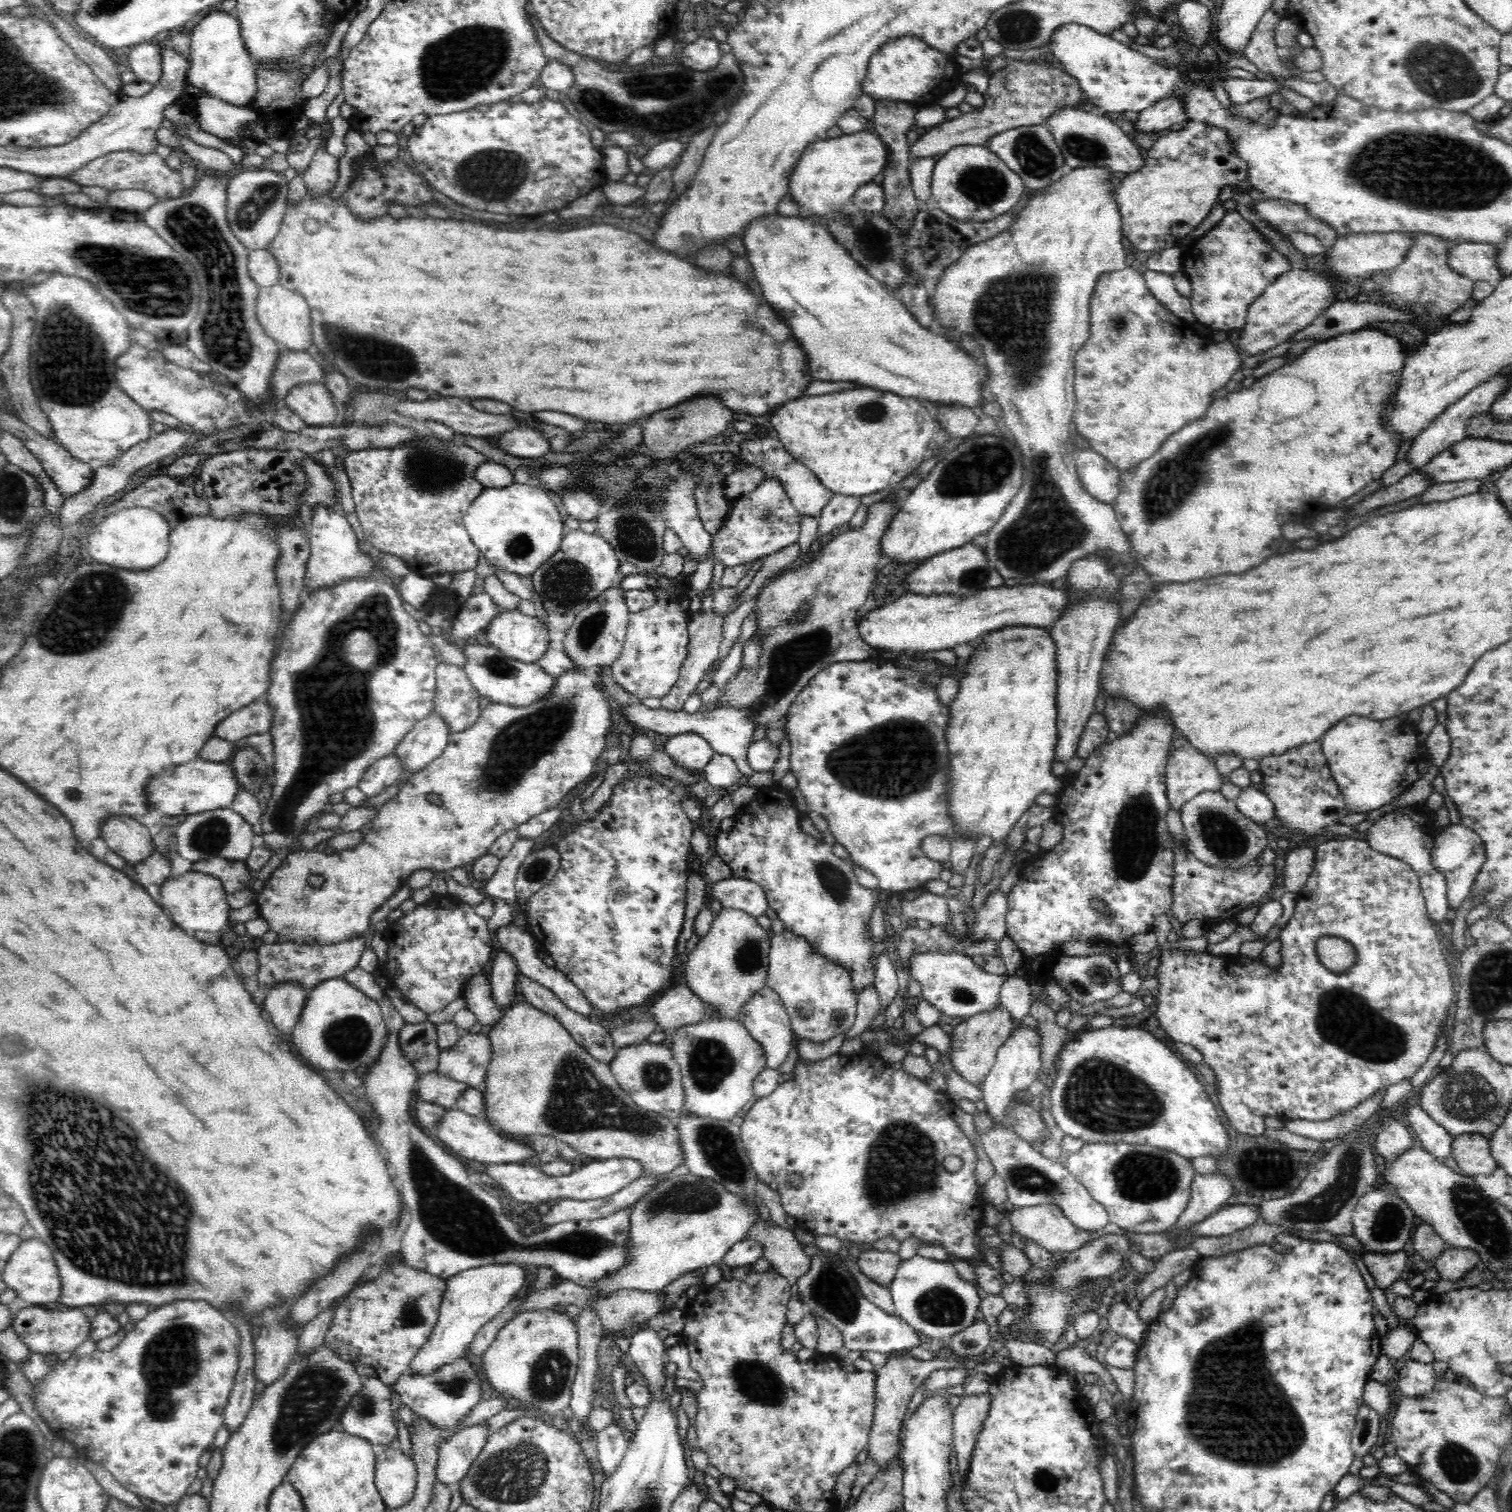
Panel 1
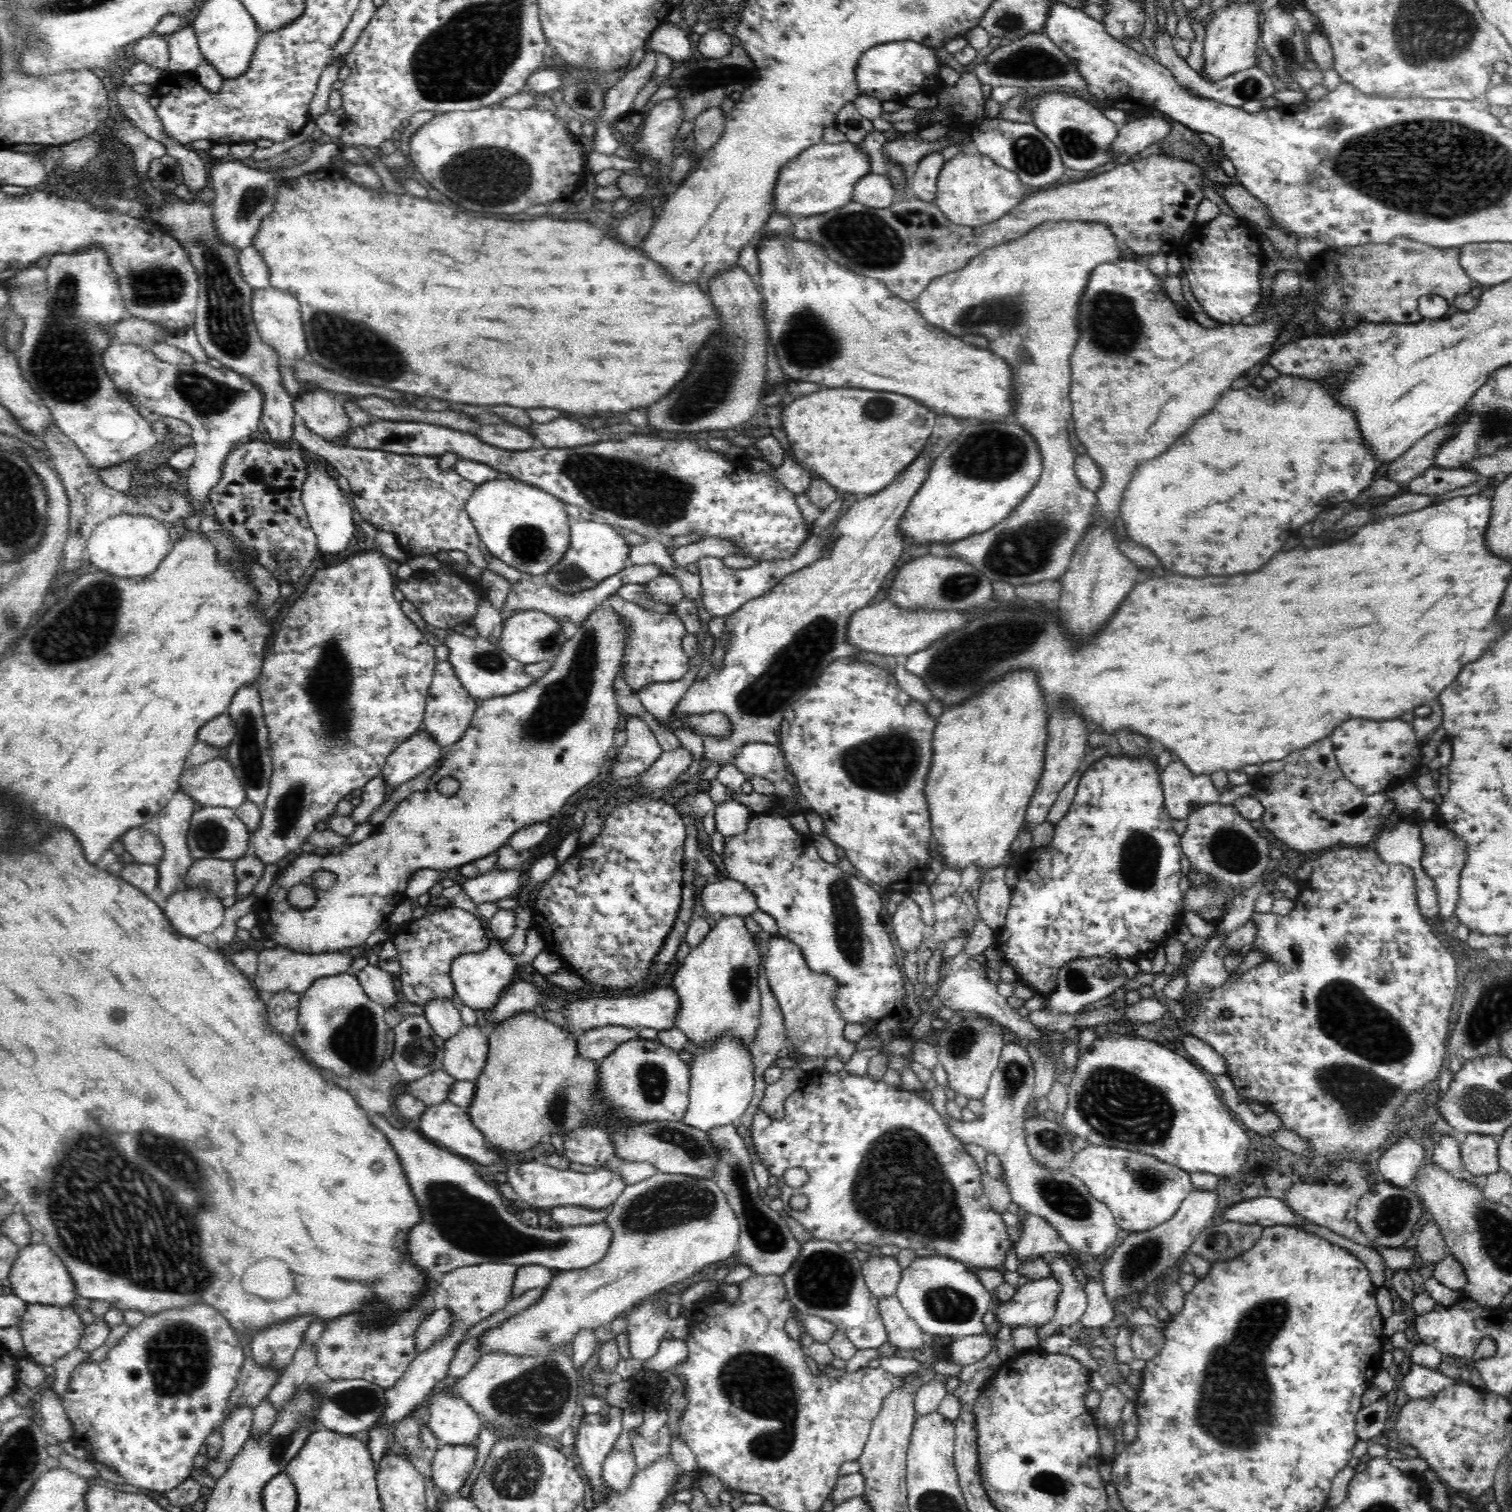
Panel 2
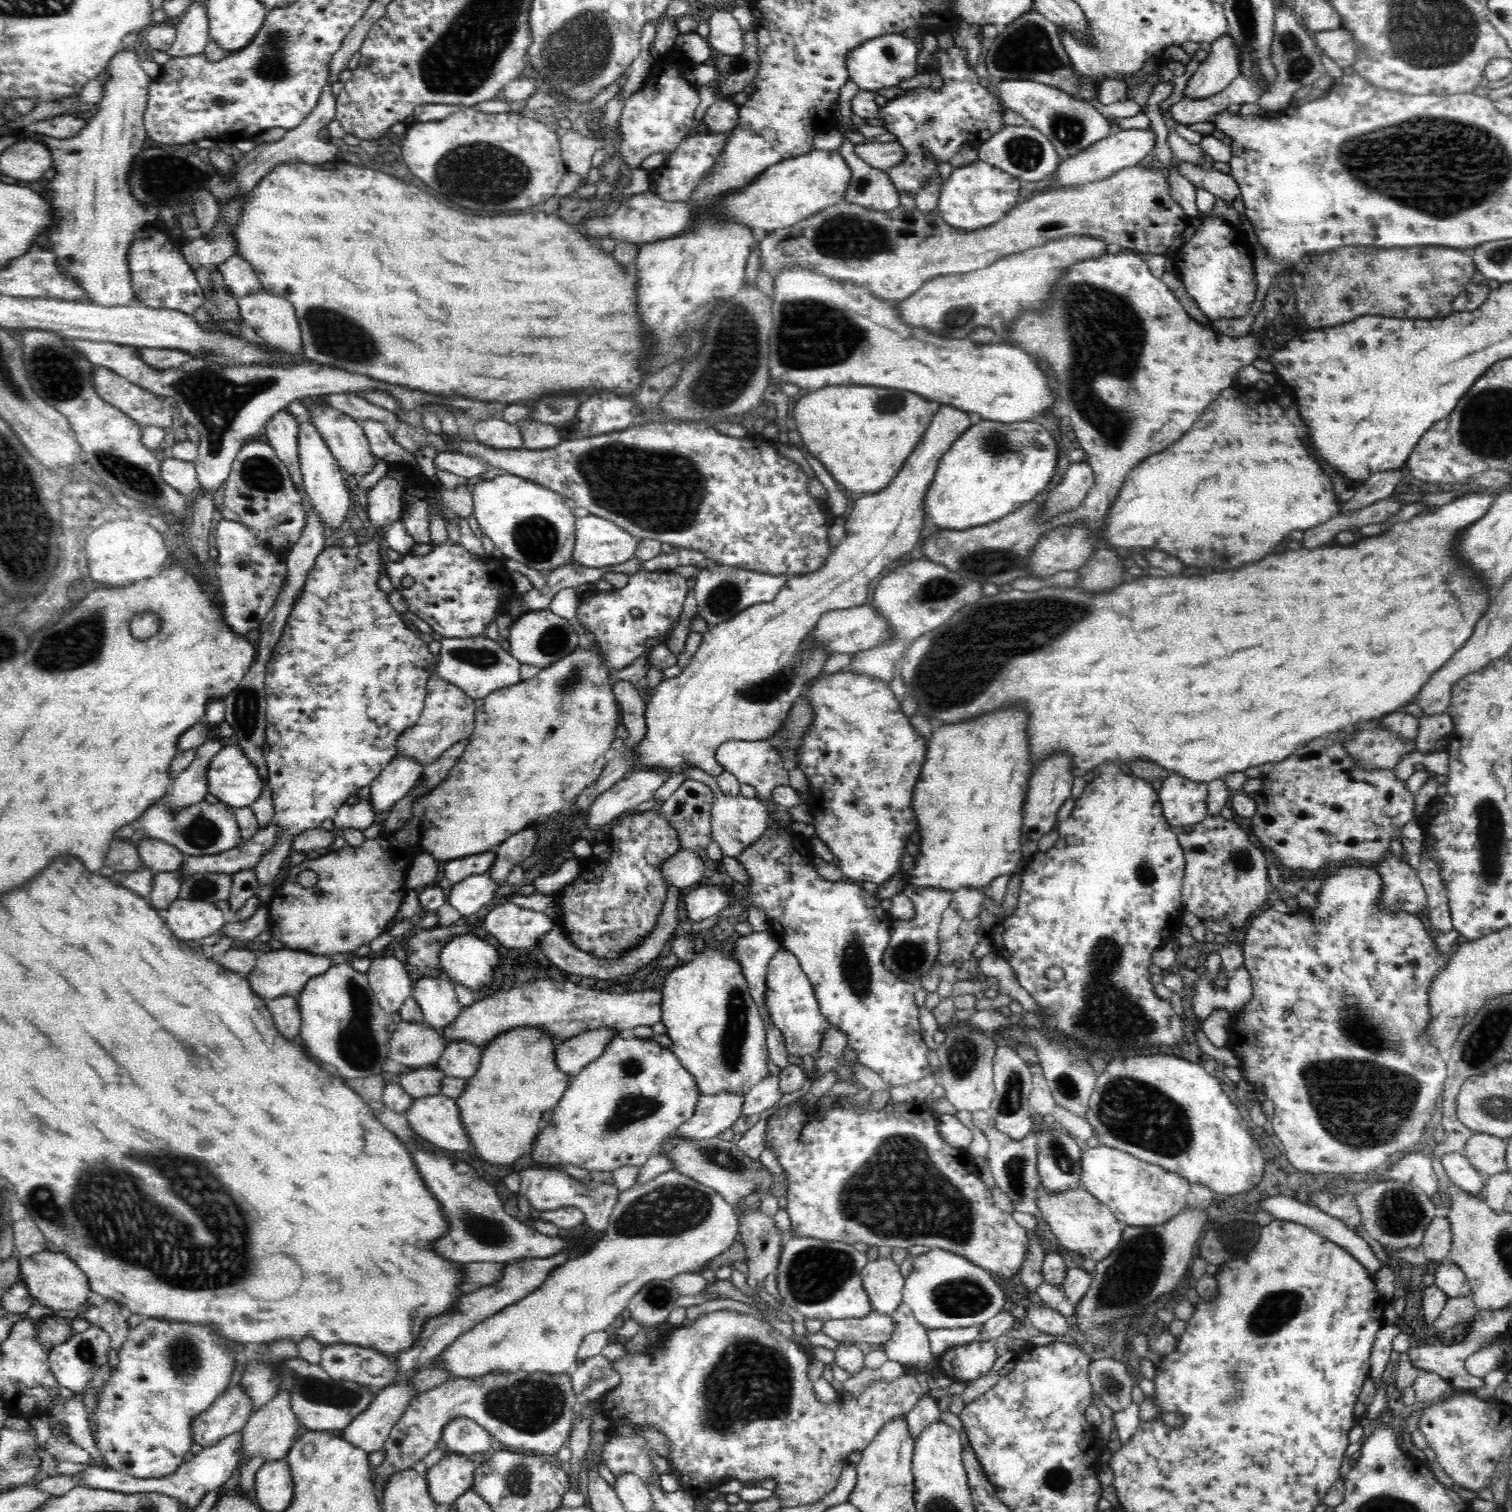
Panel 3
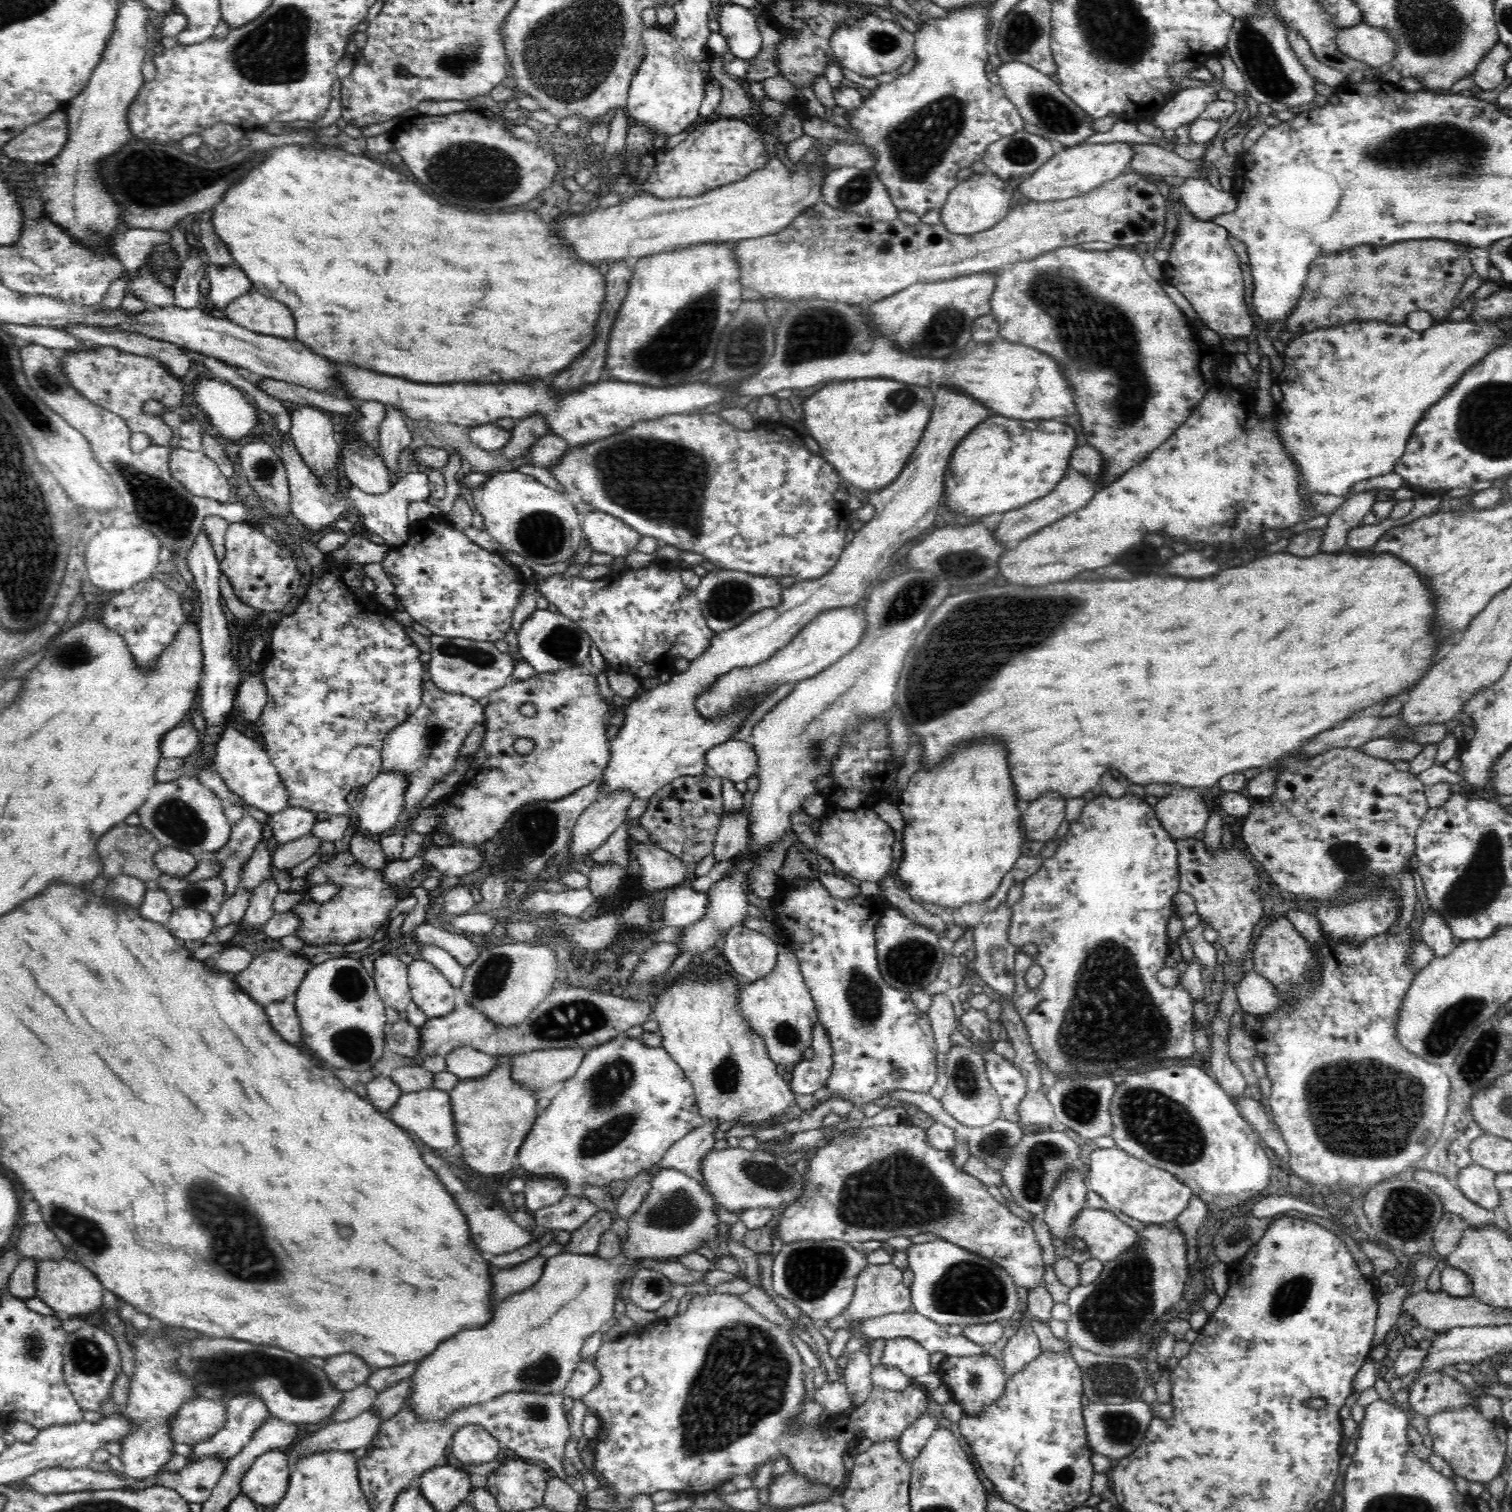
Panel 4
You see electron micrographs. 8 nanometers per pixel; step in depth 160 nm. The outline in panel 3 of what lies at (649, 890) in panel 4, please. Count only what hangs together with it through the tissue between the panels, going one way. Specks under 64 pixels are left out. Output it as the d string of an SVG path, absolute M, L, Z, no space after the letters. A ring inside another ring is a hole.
M681 849L679 852L664 859L659 868L667 886L689 888L692 884L700 882L704 872L704 861L697 852Z

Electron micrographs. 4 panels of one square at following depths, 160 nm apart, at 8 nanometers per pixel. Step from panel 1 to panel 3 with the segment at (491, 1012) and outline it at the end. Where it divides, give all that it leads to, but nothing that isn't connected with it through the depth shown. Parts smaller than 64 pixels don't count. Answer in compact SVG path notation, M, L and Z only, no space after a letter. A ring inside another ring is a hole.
M467 935L455 936L449 940L439 952L442 972L452 982L458 982L472 991L482 994L483 986L491 983L494 972L500 968L500 957L506 954L494 941L487 937Z

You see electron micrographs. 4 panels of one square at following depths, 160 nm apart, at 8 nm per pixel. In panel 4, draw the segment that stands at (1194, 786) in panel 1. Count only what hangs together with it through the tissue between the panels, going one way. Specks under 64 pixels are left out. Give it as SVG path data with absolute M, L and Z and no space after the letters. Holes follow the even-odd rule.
M1175 786L1155 806L1156 818L1174 841L1193 838L1198 832L1205 830L1210 808L1201 794L1204 789Z

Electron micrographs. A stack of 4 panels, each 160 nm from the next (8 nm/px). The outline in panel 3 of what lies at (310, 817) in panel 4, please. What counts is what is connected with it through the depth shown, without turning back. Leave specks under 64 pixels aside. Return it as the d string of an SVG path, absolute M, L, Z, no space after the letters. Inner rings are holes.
M271 823L266 829L260 829L252 839L241 842L234 848L213 855L187 855L181 868L181 876L185 881L196 872L222 872L233 875L244 868L255 868L262 856L266 856L280 838L281 829L277 824Z

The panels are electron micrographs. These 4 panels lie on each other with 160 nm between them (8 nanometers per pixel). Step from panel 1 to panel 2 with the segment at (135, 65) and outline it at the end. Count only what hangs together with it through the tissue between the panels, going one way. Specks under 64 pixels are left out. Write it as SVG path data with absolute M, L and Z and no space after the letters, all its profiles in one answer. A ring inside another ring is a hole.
M152 34L138 39L131 45L130 54L138 58L139 62L146 62L164 73L170 73L168 41L158 34Z

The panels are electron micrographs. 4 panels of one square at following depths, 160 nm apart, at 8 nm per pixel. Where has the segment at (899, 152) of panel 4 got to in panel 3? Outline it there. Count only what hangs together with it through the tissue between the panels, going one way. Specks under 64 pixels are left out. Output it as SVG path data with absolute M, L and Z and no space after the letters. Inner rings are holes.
M954 44L950 48L941 48L935 50L938 60L937 73L942 77L942 88L932 89L918 86L918 88L905 90L903 94L896 96L893 99L887 99L886 104L879 106L877 116L884 122L883 126L887 132L896 136L896 142L904 147L905 157L902 162L895 164L893 167L885 170L885 173L890 177L895 189L899 194L908 192L910 196L915 197L918 190L922 190L927 184L941 184L943 181L940 178L940 172L936 162L949 162L952 160L960 148L964 144L969 144L978 149L979 146L994 136L996 132L1000 132L1004 126L1007 126L1004 121L1004 106L998 95L992 95L988 88L985 88L983 82L983 72L979 72L976 68L970 67L966 61L966 49L958 47ZM926 154L932 156L932 160L926 158Z

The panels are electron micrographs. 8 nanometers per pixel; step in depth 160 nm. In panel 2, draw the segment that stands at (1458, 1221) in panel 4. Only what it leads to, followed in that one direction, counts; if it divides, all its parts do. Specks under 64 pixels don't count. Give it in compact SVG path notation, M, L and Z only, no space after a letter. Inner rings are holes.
M1428 1220L1422 1223L1417 1229L1416 1237L1415 1252L1418 1253L1423 1262L1436 1264L1449 1254L1436 1221Z

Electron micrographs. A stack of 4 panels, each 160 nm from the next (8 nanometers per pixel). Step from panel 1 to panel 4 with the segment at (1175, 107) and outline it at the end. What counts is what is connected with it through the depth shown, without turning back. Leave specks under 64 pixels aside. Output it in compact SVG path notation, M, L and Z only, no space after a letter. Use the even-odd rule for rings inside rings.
M1128 142L1084 143L1066 147L1057 154L1054 153L1052 158L1039 166L1028 178L1024 176L1024 181L1019 185L1020 194L1034 202L1066 200L1080 196L1124 174L1132 155L1131 143Z

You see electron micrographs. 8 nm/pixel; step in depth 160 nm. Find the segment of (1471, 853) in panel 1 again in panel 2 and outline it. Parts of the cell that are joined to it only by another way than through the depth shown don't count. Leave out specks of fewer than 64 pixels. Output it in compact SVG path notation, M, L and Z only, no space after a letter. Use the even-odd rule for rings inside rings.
M1423 820L1415 827L1420 830L1420 837L1422 837L1422 843L1424 843L1421 865L1435 882L1440 918L1441 920L1448 920L1455 913L1458 898L1460 898L1459 876L1467 857L1465 856L1466 843L1458 835L1454 835L1452 831L1437 824L1437 821Z

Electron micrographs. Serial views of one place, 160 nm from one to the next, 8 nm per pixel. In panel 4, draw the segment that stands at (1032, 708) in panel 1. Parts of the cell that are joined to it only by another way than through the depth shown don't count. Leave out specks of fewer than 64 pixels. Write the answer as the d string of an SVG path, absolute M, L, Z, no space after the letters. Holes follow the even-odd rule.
M986 738L986 740L976 742L976 744L964 744L964 746L960 746L944 766L936 766L932 768L932 770L928 769L928 767L920 769L920 771L910 778L907 788L900 794L897 803L905 824L903 830L904 850L895 877L904 882L905 891L912 896L912 899L914 899L914 902L918 903L918 905L924 903L940 905L946 908L948 912L951 909L960 909L966 904L976 903L983 905L986 900L991 898L994 892L998 890L1005 874L1014 868L1016 860L1020 858L1022 844L1024 842L1024 837L1021 834L1022 806L1016 804L1014 784L1012 784L1012 780L1010 780L1008 766L1006 766L1006 750L1004 750L1004 746L1002 746L998 740L994 740L994 738Z

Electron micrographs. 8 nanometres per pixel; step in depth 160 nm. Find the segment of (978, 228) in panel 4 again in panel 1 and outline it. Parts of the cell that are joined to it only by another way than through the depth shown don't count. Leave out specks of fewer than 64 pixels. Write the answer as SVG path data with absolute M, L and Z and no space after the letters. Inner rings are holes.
M986 144L954 146L935 162L931 196L946 214L962 221L989 221L1001 214L1016 211L1023 204L1026 192L1020 175L1008 168Z

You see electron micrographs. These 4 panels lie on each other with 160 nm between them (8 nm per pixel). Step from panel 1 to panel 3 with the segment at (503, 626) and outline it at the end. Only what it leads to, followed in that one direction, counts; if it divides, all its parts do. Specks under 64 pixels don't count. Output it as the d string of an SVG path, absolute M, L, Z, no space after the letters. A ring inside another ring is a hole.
M549 608L526 611L514 619L509 638L507 638L510 644L508 651L521 663L542 668L572 654L578 648L578 639L578 633L574 631L572 623L568 619L554 614Z

